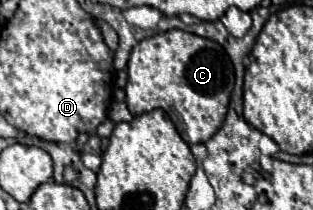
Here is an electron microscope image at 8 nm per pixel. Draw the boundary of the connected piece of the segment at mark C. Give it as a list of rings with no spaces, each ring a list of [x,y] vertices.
[[[170,29],[166,33],[156,33],[148,39],[142,39],[130,53],[128,61],[128,85],[126,85],[126,105],[132,115],[140,115],[152,111],[156,107],[164,109],[174,117],[182,137],[186,143],[206,143],[224,123],[230,93],[234,87],[234,65],[228,53],[212,39],[204,39],[194,33],[186,33],[180,29]]]

